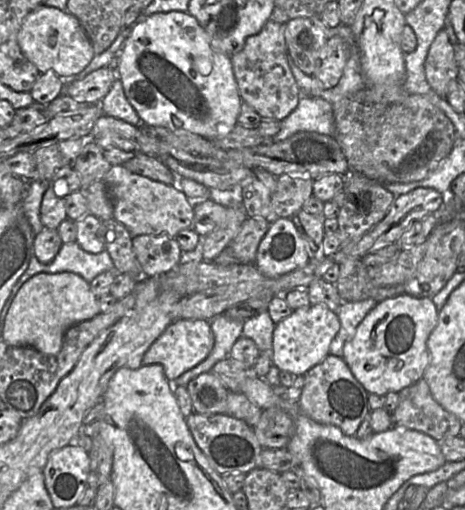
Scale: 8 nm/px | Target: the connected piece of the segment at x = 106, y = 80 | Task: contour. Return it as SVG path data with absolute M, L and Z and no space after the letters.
M108 66L102 67L88 73L81 79L68 83L65 86L64 93L79 102L100 103L109 92L116 78L118 78L117 71Z

